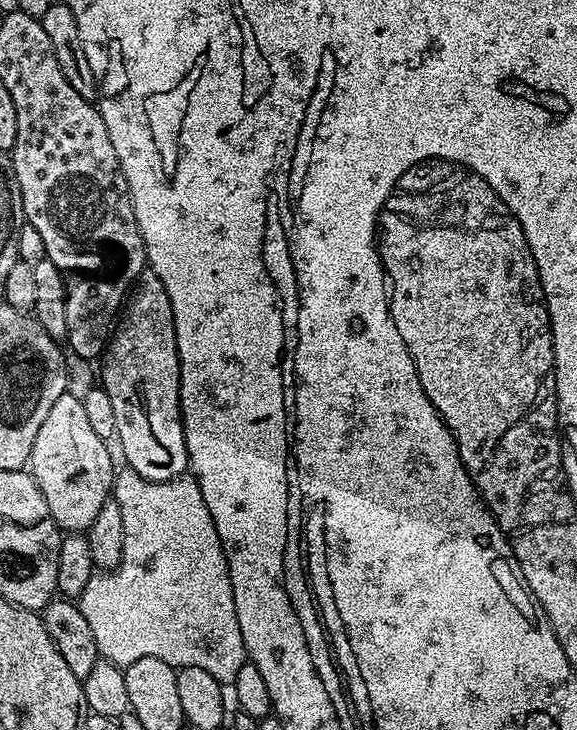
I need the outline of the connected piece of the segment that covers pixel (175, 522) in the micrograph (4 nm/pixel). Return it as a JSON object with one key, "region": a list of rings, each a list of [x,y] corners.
{"region":[[[126,466],[121,467],[115,473],[112,485],[112,496],[118,502],[118,510],[122,510],[122,562],[111,572],[97,571],[86,582],[86,590],[78,597],[78,607],[82,618],[86,618],[87,625],[90,626],[90,634],[94,634],[96,651],[109,664],[126,669],[138,658],[162,658],[174,669],[197,668],[206,670],[215,680],[220,681],[221,685],[228,686],[235,681],[238,670],[246,663],[246,653],[242,642],[242,630],[238,630],[238,618],[234,610],[234,594],[230,586],[230,574],[228,573],[228,563],[224,557],[224,546],[218,538],[218,530],[214,526],[214,518],[210,518],[210,510],[206,510],[206,502],[202,498],[202,490],[197,486],[195,480],[191,478],[177,478],[175,480],[143,480],[134,470]]]}

